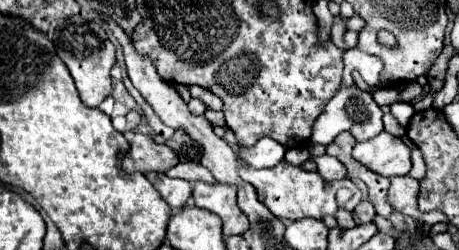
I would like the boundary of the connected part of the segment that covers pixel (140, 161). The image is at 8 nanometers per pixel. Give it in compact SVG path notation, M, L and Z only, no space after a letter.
M134 133L128 153L122 157L122 169L126 173L166 173L178 163L176 153L168 145L158 145L150 135Z

